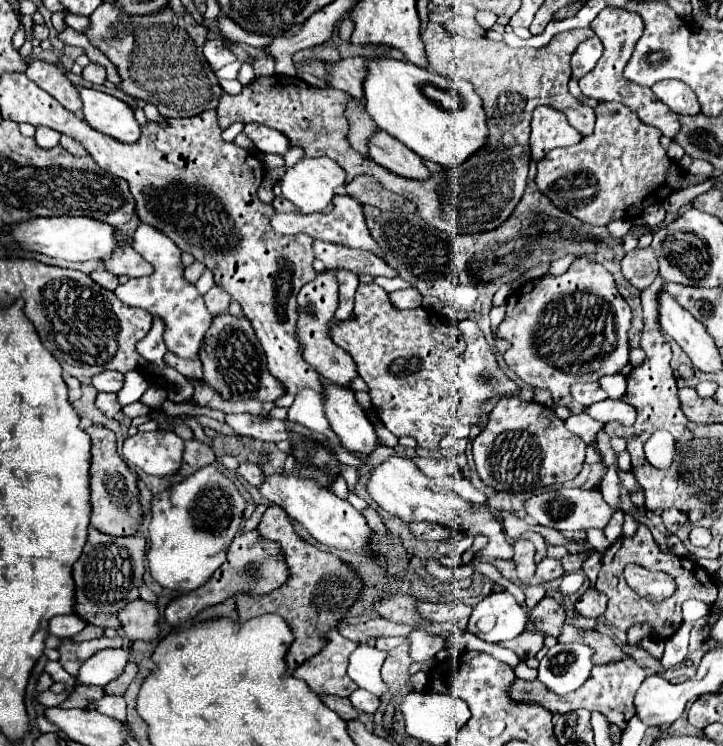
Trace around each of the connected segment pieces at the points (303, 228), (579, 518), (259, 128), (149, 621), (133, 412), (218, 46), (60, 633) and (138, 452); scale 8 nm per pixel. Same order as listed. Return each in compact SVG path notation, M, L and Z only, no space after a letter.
M336 195L332 201L332 211L330 213L316 213L316 215L298 215L298 213L274 213L272 219L272 229L278 233L308 233L312 239L322 239L322 241L332 241L348 247L358 247L372 251L380 255L378 245L370 237L370 231L364 223L362 215L362 205L354 201L350 195Z
M554 487L548 489L540 495L534 495L530 499L524 501L526 513L544 527L550 529L558 529L558 531L580 531L580 529L590 529L590 527L598 527L604 529L606 523L612 517L612 509L610 505L602 499L600 491L586 491L586 489L568 489L568 487Z
M248 123L244 127L244 133L254 141L254 147L262 153L278 153L284 155L290 149L290 141L284 133L278 133L276 129L270 129L266 125L252 125Z
M142 599L132 601L118 615L122 629L130 641L160 641L160 613L158 607Z
M136 401L136 403L133 403L133 406L125 406L122 408L122 412L127 417L140 417L140 415L146 415L146 413L150 413L150 407L146 407L144 403Z
M212 39L212 41L208 41L206 47L204 47L204 57L206 57L206 61L210 63L210 67L212 67L214 71L218 71L220 67L236 61L236 55L234 55L230 49L226 49L226 45L224 45L222 39Z
M60 615L50 621L50 633L56 637L74 637L86 627L86 621L82 621L78 615Z
M138 431L124 441L124 457L150 475L174 475L180 469L184 439L174 431Z

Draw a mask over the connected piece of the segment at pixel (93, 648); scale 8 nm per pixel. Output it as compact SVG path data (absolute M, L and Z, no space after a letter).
M100 637L100 639L92 639L92 641L84 641L84 643L74 643L70 639L62 639L62 645L58 647L60 651L60 665L70 673L76 675L80 665L90 659L92 655L96 655L102 649L118 649L122 647L122 639L114 637Z

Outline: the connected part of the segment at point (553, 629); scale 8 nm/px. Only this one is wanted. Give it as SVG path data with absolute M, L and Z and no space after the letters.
M544 597L532 611L530 611L530 621L536 627L536 631L542 631L544 635L552 635L558 637L562 625L564 625L564 609L562 605L552 599L552 597Z

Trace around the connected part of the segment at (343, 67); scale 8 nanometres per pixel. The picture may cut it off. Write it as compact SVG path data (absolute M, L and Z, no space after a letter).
M350 57L338 59L330 65L330 87L346 91L358 103L364 101L362 97L362 81L366 79L366 59Z

